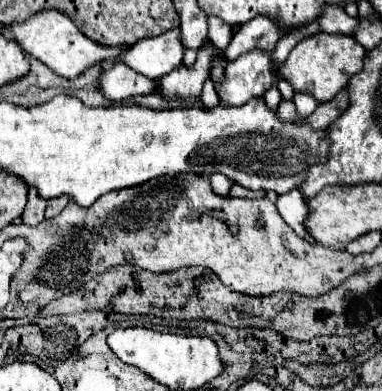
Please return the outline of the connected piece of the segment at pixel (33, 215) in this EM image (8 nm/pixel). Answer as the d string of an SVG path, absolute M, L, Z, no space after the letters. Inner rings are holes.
M29 188L29 202L25 206L25 212L21 216L21 220L29 226L37 226L39 222L45 220L45 206L47 206L47 200L43 200L35 188Z

